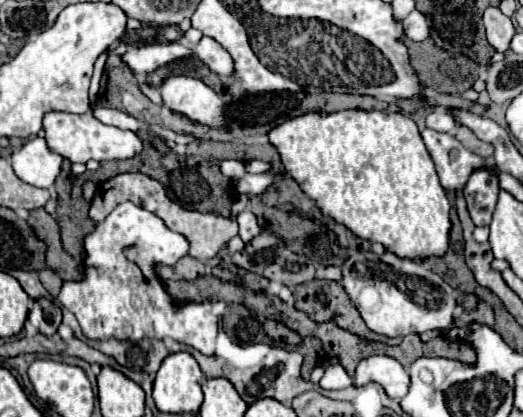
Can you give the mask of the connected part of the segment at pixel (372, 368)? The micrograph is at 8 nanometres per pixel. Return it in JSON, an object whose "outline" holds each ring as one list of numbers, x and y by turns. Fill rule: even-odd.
{"outline":[[373,355,361,359,355,371,355,385,361,387,367,383,379,383,391,399,399,401,409,391,409,373,391,357]]}

